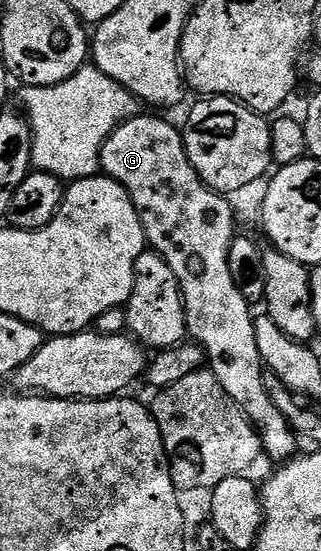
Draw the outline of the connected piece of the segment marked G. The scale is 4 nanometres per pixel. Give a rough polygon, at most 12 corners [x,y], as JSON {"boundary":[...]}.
{"boundary":[[146,112],[101,148],[150,249],[177,276],[188,335],[259,431],[301,442],[265,392],[237,292],[235,210],[199,179],[180,127]]}

